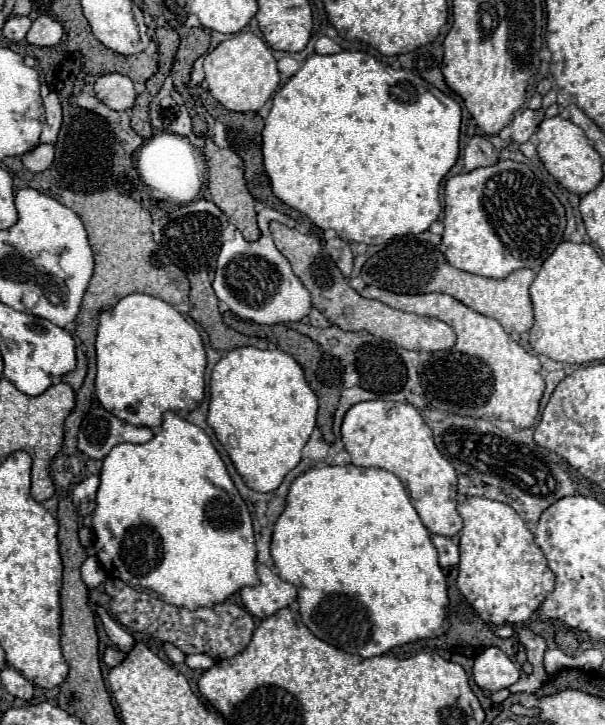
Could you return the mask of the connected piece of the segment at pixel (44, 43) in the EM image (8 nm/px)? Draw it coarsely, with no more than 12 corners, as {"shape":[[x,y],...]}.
{"shape":[[48,15],[32,21],[26,41],[38,47],[60,43],[64,29]]}

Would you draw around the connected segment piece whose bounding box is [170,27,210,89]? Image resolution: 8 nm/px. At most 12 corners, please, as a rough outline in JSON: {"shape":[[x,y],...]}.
{"shape":[[180,27],[172,65],[176,89],[190,83],[192,63],[208,51],[210,31]]}

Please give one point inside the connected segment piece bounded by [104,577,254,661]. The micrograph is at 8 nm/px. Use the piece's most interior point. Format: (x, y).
(222, 630)

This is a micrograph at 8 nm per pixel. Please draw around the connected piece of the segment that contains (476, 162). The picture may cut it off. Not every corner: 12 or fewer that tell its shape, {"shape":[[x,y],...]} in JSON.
{"shape":[[484,135],[464,147],[464,169],[490,167],[498,153]]}

